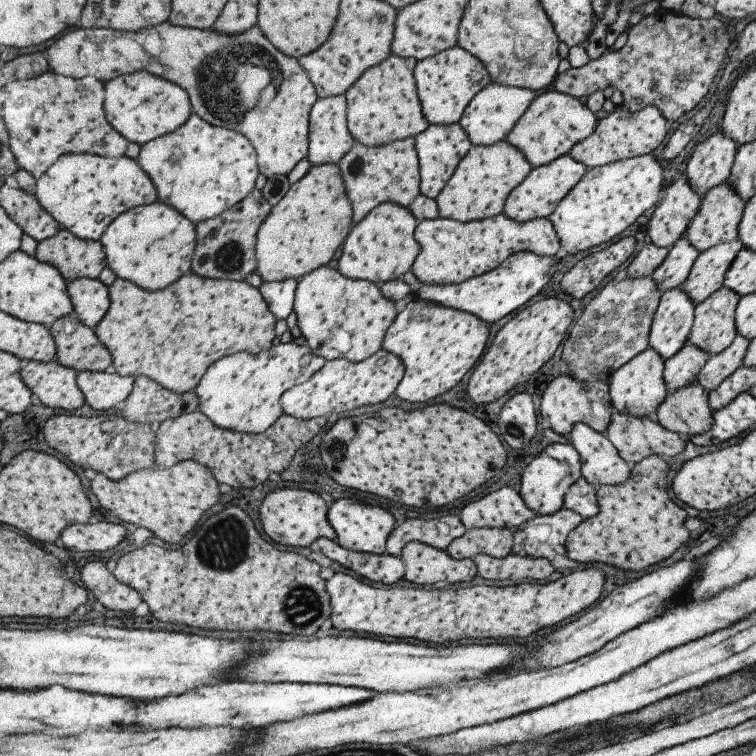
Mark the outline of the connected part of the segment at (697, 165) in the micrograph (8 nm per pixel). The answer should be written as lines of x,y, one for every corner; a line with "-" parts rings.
722,132
696,146
684,173
696,194
702,198
710,189
727,182
738,147
737,142

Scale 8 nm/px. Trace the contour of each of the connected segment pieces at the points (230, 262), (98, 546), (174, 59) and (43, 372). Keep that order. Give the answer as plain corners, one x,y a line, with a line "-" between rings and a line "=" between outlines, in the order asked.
254,187
248,196
232,208
227,208
222,214
196,224
197,243
191,262
192,272
201,277
233,281
244,281
250,274
256,272
257,232
270,214
271,208
263,192
=
95,520
92,524
67,526
61,532
58,544
70,551
100,553
116,548
127,534
127,528
122,524
=
164,22
158,26
136,32
120,29
74,28
60,36
46,51
50,68
58,74
83,78
92,76
102,83
117,76
136,71
146,71
181,86
189,96
193,112
217,127
237,130
254,145
259,171
268,179
286,177
309,153
309,116
317,97
316,87
299,59
284,54
264,36
256,24
238,34
224,34
214,29
197,29
=
27,361
23,364
21,377
33,392
36,402
62,410
78,410
84,406
84,393
77,383
76,369
50,362

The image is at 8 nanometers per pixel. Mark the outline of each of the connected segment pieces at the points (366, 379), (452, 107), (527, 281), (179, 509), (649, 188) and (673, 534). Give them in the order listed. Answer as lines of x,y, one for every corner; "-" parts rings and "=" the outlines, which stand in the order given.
381,348
358,363
345,358
326,361
326,364
306,382
284,391
280,402
284,413
299,419
329,417
331,414
350,412
360,406
384,402
395,393
404,375
404,363
400,358
=
458,44
433,57
417,61
414,78
422,114
430,125
457,123
472,98
491,82
483,62
=
520,251
510,255
491,271
476,275
458,284
433,285
424,284
412,293
413,299
433,302
442,306
475,314
489,326
500,318
516,312
516,308
524,306
530,298
534,298
552,278
561,255
543,257
528,251
=
193,460
177,462
170,468
142,469
130,473
118,482
98,473
90,488
98,502
114,512
122,522
132,523
152,531
158,538
178,544
214,504
224,500
218,490
217,478
212,470
=
650,154
587,169
580,182
549,216
557,232
562,254
578,254
582,250
606,244
622,234
644,211
658,204
664,182
662,172
664,170
659,160
=
650,455
632,466
630,476
626,482
619,485
600,485
597,489
599,511
591,519
583,521
568,534
566,539
566,552
569,558
584,564
600,564
605,562
610,566
622,568
622,570
646,570
658,562
668,558
676,552
682,544
688,542
688,529
684,527
686,510
680,508
666,490
666,474
669,471
667,459

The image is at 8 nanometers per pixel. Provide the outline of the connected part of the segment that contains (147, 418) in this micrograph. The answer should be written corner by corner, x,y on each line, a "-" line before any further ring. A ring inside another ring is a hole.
135,377
135,385
119,416
128,422
158,426
165,420
198,410
198,405
195,391
175,393
151,378

